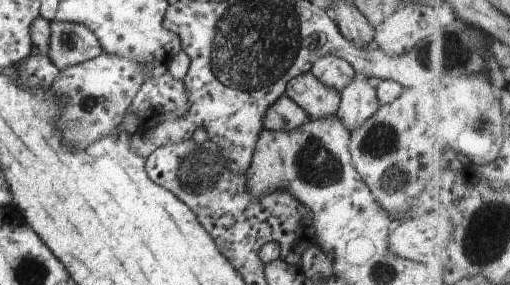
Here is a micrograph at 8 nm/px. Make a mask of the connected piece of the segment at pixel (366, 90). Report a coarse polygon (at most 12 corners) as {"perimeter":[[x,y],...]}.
{"perimeter":[[356,76],[336,116],[354,132],[379,107],[375,81]]}

